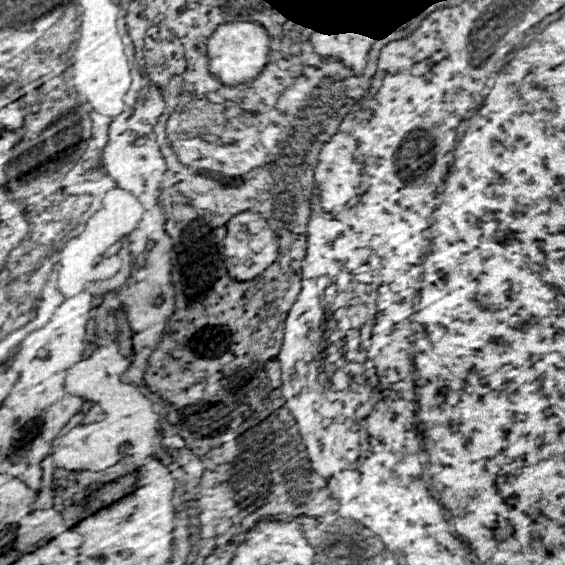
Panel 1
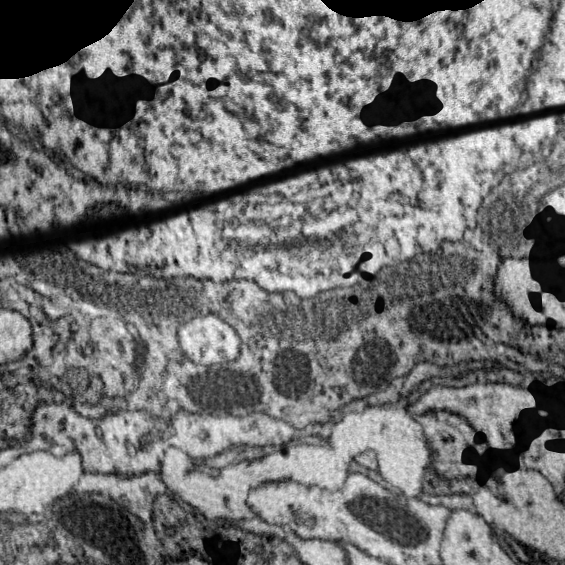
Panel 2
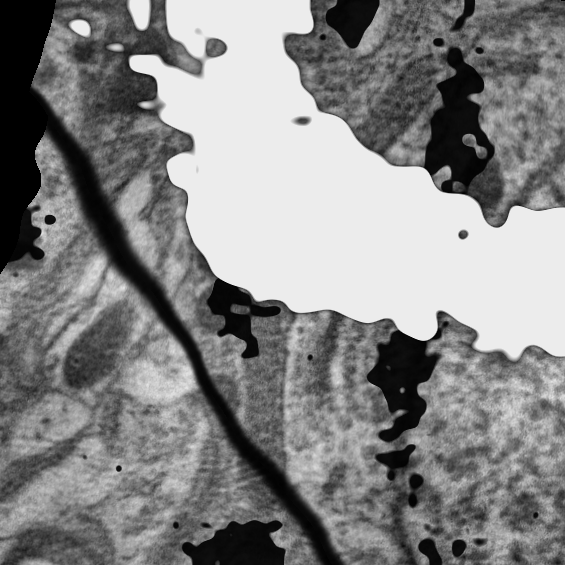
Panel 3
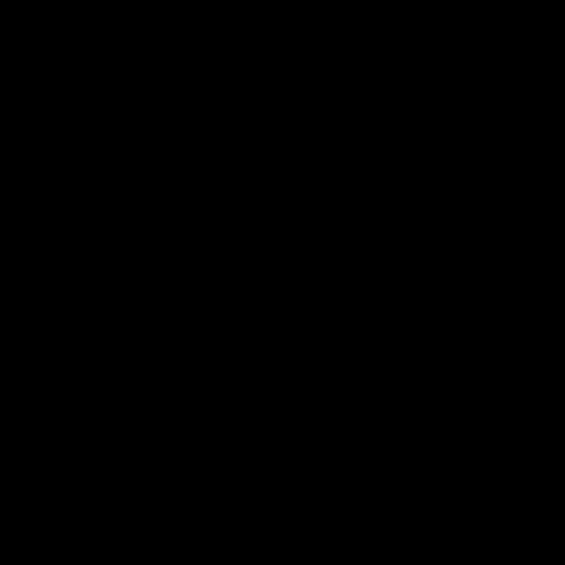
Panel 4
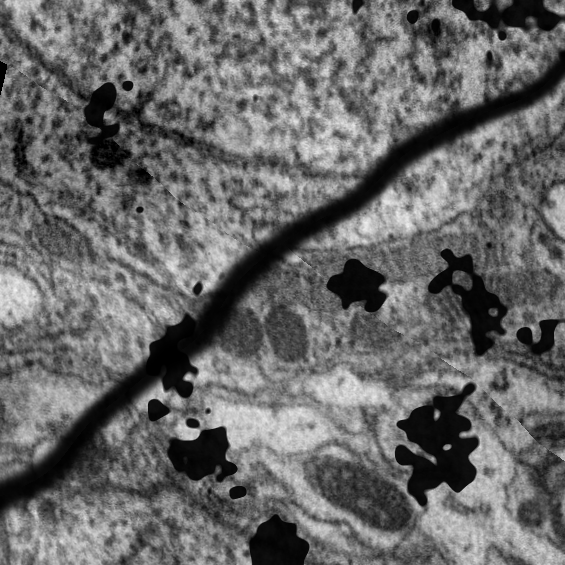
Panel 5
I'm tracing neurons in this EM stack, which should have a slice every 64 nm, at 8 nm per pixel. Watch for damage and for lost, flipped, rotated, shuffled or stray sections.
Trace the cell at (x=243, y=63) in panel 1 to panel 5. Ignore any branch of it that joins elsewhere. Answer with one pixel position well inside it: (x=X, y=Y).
(x=3, y=291)

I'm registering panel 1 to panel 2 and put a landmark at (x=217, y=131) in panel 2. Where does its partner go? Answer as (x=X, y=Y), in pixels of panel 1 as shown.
(x=492, y=264)

